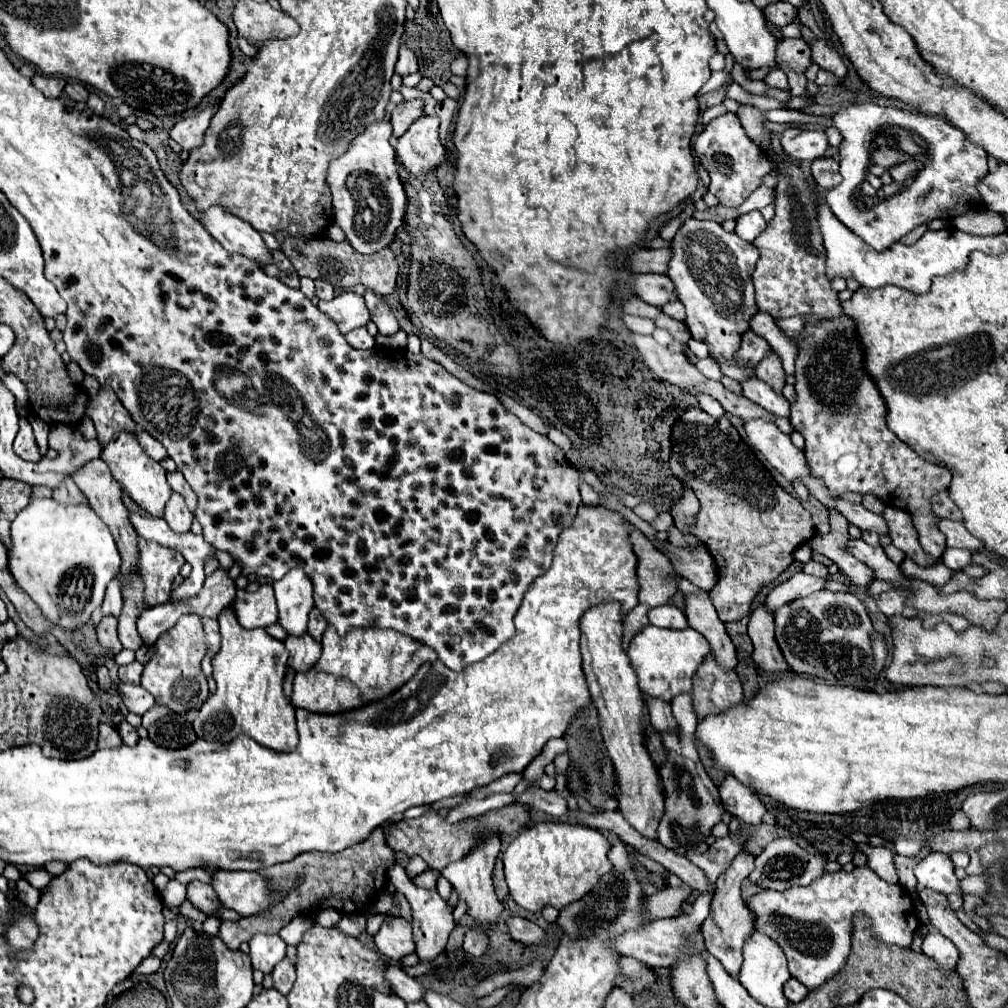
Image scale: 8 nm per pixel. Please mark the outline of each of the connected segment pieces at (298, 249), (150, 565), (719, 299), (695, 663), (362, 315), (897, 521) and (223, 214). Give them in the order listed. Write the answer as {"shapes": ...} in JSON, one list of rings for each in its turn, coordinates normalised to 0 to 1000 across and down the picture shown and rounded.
{"shapes":[[[[285,235],[283,241],[279,243],[279,249],[291,261],[297,275],[322,277],[338,287],[360,283],[380,295],[388,293],[392,289],[392,281],[394,281],[394,273],[396,273],[396,259],[394,259],[394,253],[386,245],[378,247],[370,253],[360,253],[360,251],[352,249],[350,243],[344,239],[334,241],[334,239],[328,239],[326,235],[322,235],[322,237],[318,237],[318,241],[299,243],[299,241],[295,241],[295,237]]],[[[138,533],[138,563],[136,570],[142,576],[142,600],[140,606],[158,598],[166,598],[170,578],[184,559],[182,551],[146,535]]],[[[680,217],[668,235],[666,249],[668,255],[664,259],[662,273],[670,281],[674,299],[682,307],[680,322],[684,324],[688,336],[701,340],[703,352],[713,358],[721,374],[737,378],[749,372],[749,366],[743,370],[735,368],[735,364],[727,364],[727,352],[731,350],[737,330],[743,328],[745,314],[751,311],[745,279],[753,257],[751,245],[735,239],[733,233],[719,229],[711,219]]],[[[642,620],[624,638],[624,652],[628,664],[632,666],[636,686],[640,689],[656,689],[656,693],[664,695],[674,688],[686,686],[688,670],[701,648],[703,648],[701,634],[686,622],[670,626],[670,624],[656,624],[650,620]]],[[[342,289],[328,299],[316,299],[314,305],[320,311],[324,311],[336,322],[336,328],[340,328],[340,330],[360,324],[368,316],[360,293],[350,291],[350,289]]],[[[880,503],[876,513],[882,519],[882,531],[884,531],[888,543],[898,547],[900,553],[908,555],[916,563],[922,563],[928,559],[926,555],[922,555],[922,551],[918,551],[918,547],[914,547],[914,541],[910,537],[910,527],[908,527],[904,511],[900,507],[890,505],[890,503]]],[[[211,203],[211,207],[203,207],[195,211],[195,217],[205,227],[205,231],[215,237],[221,247],[227,251],[239,251],[257,263],[267,261],[267,247],[261,241],[259,233],[241,217],[233,215],[219,203]]]]}

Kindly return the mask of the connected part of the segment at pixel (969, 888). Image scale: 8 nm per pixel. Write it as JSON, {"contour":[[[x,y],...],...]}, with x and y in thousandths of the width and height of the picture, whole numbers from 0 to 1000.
{"contour":[[[976,867],[970,869],[959,869],[952,873],[954,882],[972,891],[980,885],[980,877]]]}

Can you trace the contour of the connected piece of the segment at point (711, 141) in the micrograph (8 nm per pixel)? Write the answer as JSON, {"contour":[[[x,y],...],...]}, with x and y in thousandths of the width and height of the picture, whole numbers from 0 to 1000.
{"contour":[[[729,112],[713,114],[703,124],[699,124],[699,128],[689,138],[688,150],[693,156],[693,162],[703,170],[703,189],[713,195],[717,205],[733,205],[743,195],[743,191],[753,186],[755,178],[767,168],[763,158],[755,154],[755,148],[739,134],[735,122],[731,122]]]}

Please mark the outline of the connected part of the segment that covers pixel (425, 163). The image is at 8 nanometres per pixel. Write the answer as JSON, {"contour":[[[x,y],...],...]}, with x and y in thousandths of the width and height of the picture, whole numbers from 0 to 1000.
{"contour":[[[416,116],[392,142],[394,160],[406,172],[426,172],[441,158],[441,146],[436,140],[436,116]]]}

